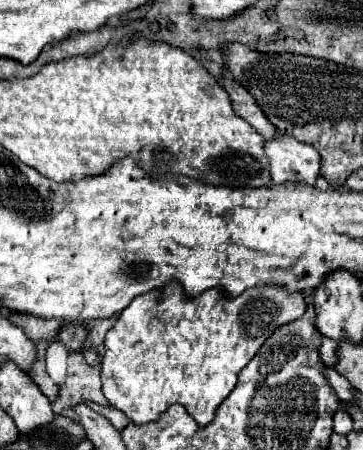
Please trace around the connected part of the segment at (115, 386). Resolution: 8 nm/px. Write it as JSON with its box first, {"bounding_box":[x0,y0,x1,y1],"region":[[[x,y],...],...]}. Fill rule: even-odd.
{"bounding_box":[101,282,305,426],"region":[[[173,282],[161,290],[161,296],[157,296],[157,292],[137,296],[105,336],[101,390],[109,404],[121,410],[133,424],[155,422],[171,404],[181,404],[199,426],[209,426],[219,404],[235,388],[241,368],[257,354],[275,328],[301,318],[305,306],[303,292],[291,294],[275,286],[251,288],[233,300],[223,298],[213,288],[193,300],[185,300],[181,288]]]}

